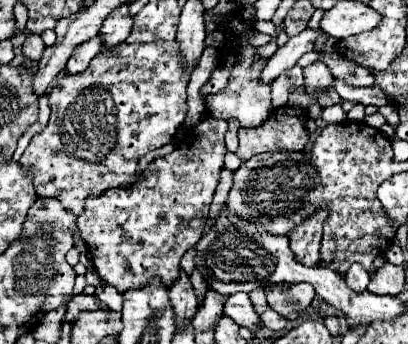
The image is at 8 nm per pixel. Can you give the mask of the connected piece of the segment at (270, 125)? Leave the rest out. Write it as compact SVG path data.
M282 106L272 110L268 120L258 128L240 128L240 146L236 154L242 162L260 152L270 150L304 150L308 132L304 128L306 112L300 108Z

